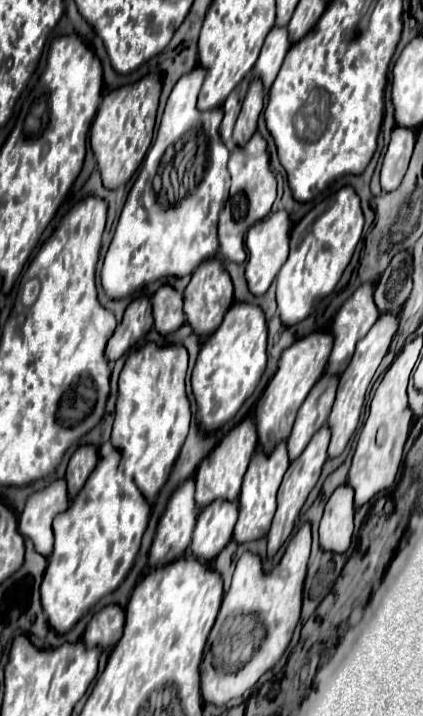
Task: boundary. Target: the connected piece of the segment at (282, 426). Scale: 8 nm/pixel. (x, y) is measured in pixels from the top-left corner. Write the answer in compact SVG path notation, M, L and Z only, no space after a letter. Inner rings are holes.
M311 332L303 336L301 340L293 342L289 348L283 350L279 368L271 382L267 384L263 396L257 402L255 408L255 422L257 422L257 434L259 434L259 444L265 452L271 452L273 446L281 440L285 440L291 432L291 426L295 422L295 414L299 406L303 404L305 396L313 388L313 384L323 376L329 354L333 348L333 336L327 332Z

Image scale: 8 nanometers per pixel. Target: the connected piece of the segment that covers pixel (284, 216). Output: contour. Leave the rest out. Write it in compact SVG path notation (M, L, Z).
M277 210L271 216L267 216L265 220L257 222L255 226L249 228L247 238L245 238L245 246L249 250L249 262L247 262L247 284L251 294L261 296L267 292L267 288L271 286L273 278L277 276L279 268L285 264L287 254L289 254L289 230L291 230L291 222L289 222L289 214L285 210Z

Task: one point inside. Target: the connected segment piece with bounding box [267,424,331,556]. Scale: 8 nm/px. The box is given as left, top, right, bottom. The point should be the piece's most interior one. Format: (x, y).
(302, 474)

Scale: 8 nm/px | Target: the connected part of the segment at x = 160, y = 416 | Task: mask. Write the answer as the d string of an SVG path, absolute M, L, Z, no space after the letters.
M147 342L137 352L127 356L119 374L115 422L111 434L112 451L121 450L119 474L133 480L149 504L155 502L157 492L165 484L189 432L191 408L185 394L185 372L185 346L159 346L155 342Z

